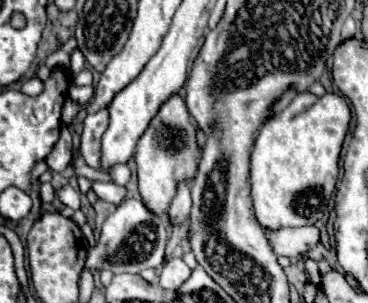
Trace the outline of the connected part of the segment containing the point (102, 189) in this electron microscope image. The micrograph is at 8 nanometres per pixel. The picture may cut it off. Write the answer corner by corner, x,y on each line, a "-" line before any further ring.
94,182
94,192
102,198
102,200
106,200
106,202
110,202
110,204
120,204
122,200
124,200
124,196
126,196
126,188
124,186
118,186
118,184
114,184
114,182
104,182
104,184
98,184
98,182

